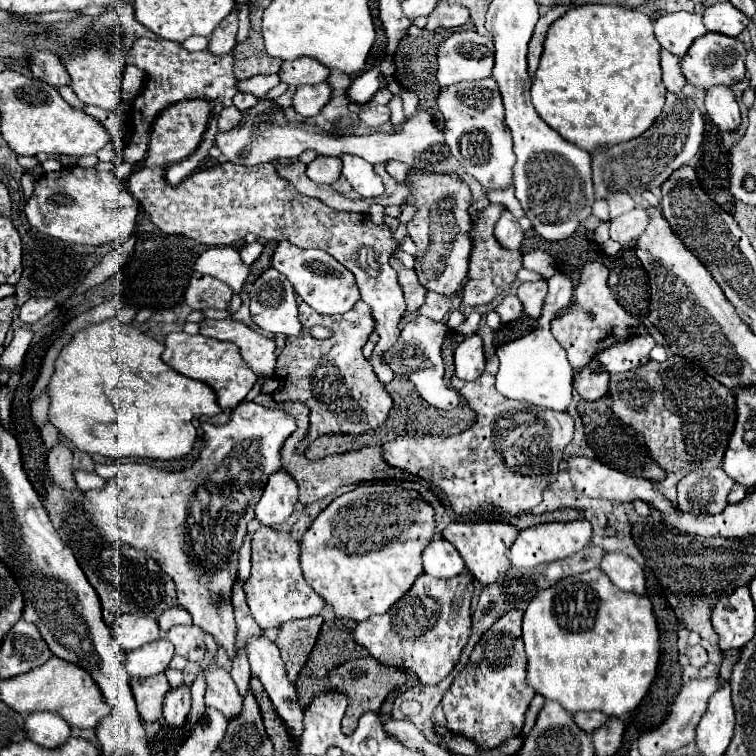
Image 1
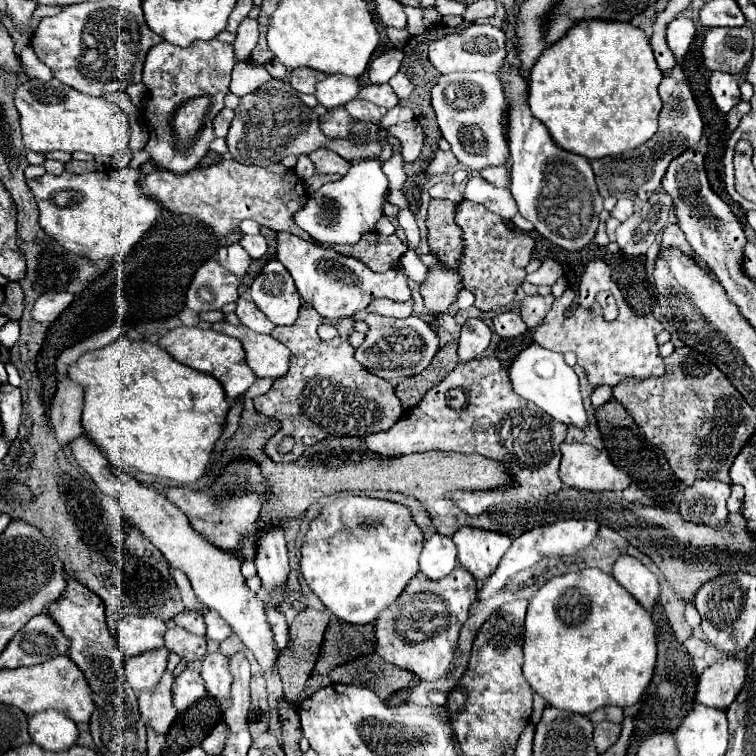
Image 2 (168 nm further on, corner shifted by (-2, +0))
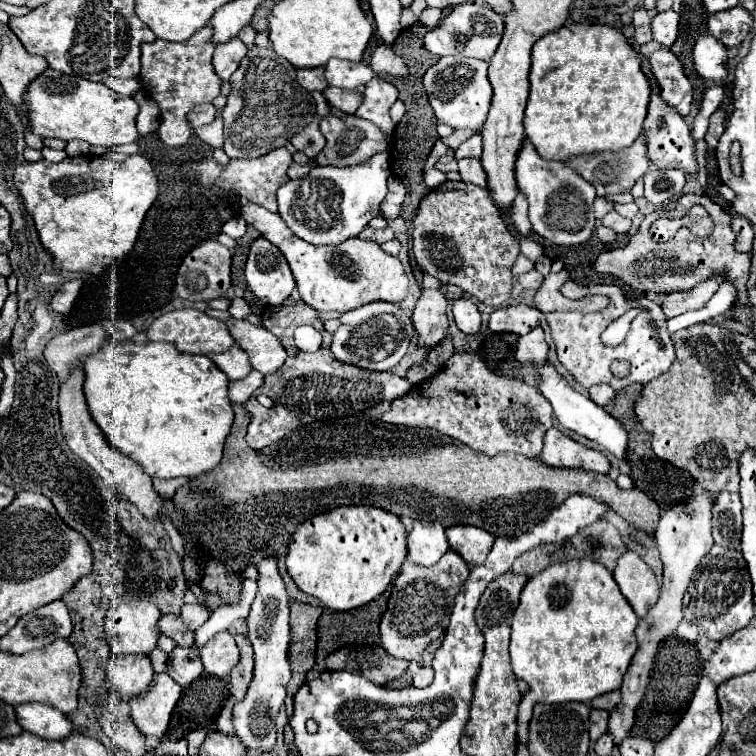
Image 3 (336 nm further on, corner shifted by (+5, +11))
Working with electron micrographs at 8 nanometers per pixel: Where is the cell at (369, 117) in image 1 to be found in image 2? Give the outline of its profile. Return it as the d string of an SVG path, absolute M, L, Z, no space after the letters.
M351 100L345 104L345 110L355 118L355 120L365 120L365 122L373 122L373 124L379 124L385 116L385 108L379 108L371 102L365 102L365 100Z

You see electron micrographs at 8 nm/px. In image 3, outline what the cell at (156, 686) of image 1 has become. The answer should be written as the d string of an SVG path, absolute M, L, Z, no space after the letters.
M158 673L148 691L130 701L132 721L142 735L154 735L158 739L164 737L180 693L182 687L168 673Z

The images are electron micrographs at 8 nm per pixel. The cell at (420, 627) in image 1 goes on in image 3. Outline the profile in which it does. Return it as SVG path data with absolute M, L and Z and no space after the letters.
M452 549L444 553L444 557L432 567L420 567L406 559L402 563L400 575L394 581L394 595L390 597L388 611L382 615L380 621L382 647L398 659L420 659L422 651L446 631L450 611L454 607L454 597L464 585L468 573L470 569L466 561Z

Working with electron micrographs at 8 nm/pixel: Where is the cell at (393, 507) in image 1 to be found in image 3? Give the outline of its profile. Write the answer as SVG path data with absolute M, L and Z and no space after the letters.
M348 505L348 507L336 507L328 513L320 513L298 525L296 533L292 535L292 543L288 545L286 569L300 591L320 599L322 605L334 611L348 611L380 597L398 575L404 557L406 557L406 529L396 515L372 505Z

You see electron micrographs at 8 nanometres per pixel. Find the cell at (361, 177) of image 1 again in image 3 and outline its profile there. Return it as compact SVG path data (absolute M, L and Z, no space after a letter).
M378 153L370 161L356 167L312 167L312 171L300 179L290 179L284 183L278 193L278 215L286 221L286 225L304 241L312 245L340 245L350 237L356 237L372 217L378 217L380 203L386 195L386 179L390 175L390 155Z

